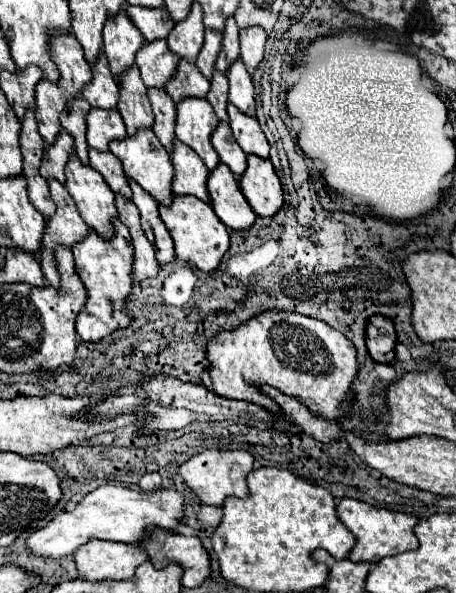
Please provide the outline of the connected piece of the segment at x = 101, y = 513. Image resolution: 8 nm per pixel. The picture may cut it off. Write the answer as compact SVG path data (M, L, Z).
M105 485L85 495L81 503L77 503L75 511L61 511L45 527L33 531L27 539L27 549L35 557L57 561L61 557L73 555L81 545L93 539L139 543L145 537L143 531L151 525L175 531L177 523L183 517L183 501L185 497L181 493L169 491L169 489L143 493L143 491L133 491L127 487Z

